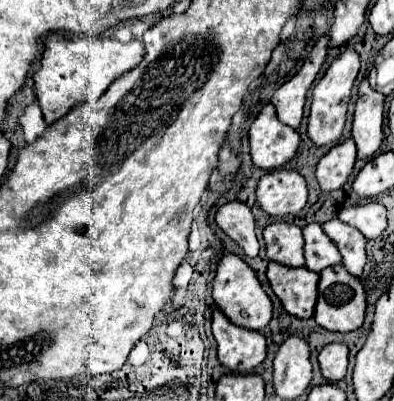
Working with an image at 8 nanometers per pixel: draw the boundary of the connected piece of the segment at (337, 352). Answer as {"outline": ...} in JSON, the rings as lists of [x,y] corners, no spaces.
{"outline":[[[329,343],[319,353],[319,367],[325,379],[339,381],[347,373],[349,349],[345,343]]]}

